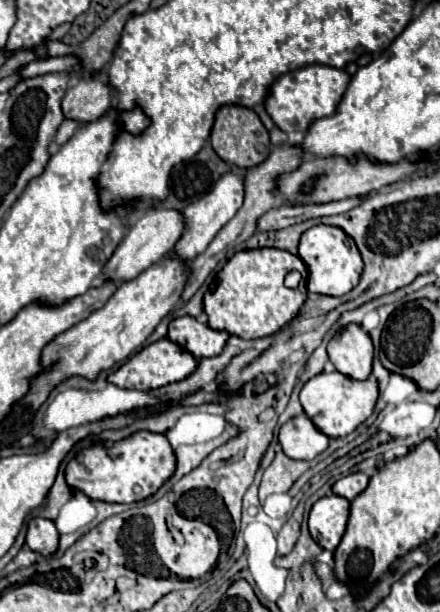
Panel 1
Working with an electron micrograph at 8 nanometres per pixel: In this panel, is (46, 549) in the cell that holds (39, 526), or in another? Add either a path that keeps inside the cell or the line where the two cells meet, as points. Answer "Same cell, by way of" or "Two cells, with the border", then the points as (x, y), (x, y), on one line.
Same cell, by way of (47, 537)

